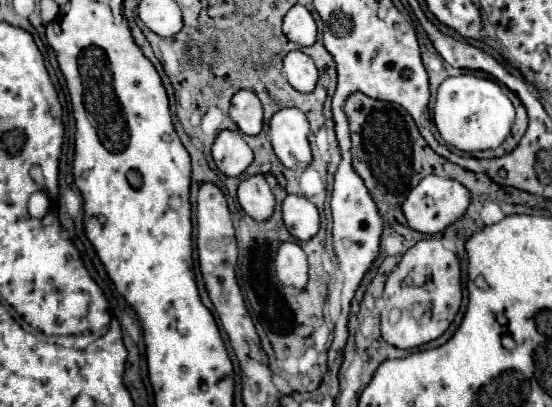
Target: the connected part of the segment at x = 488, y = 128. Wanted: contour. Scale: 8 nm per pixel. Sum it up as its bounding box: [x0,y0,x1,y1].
[433,74,515,152]

